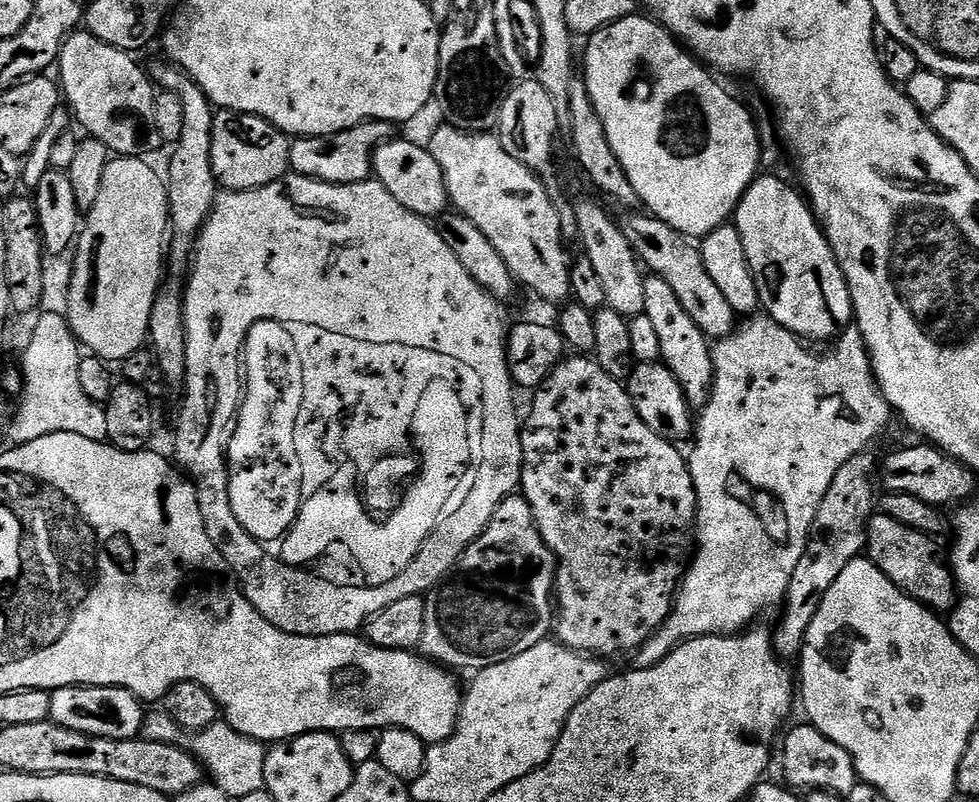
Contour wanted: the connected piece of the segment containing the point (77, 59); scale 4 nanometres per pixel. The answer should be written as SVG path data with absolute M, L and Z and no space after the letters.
M77 30L68 37L62 46L58 69L58 83L63 99L66 101L75 123L85 128L91 139L102 142L109 153L120 158L144 158L147 152L156 152L162 148L162 141L158 134L158 125L154 123L154 102L157 89L150 79L149 73L144 72L135 64L129 53L118 50L98 38L94 38L86 30Z

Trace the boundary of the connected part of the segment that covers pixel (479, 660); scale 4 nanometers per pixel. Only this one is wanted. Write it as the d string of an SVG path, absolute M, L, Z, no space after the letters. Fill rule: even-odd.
M523 495L508 496L494 510L494 518L490 518L483 534L460 555L451 573L427 593L426 626L422 629L419 651L449 670L489 668L518 654L526 654L530 646L549 639L553 631L555 586L556 556L536 529L530 506Z

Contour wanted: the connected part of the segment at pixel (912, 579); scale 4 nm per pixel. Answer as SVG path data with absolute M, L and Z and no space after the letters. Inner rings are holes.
M876 514L868 521L867 559L872 560L874 566L878 566L878 570L882 570L882 574L886 574L886 578L890 578L890 582L894 582L907 596L914 598L919 604L925 604L937 614L948 614L956 606L956 578L946 559L945 549L943 552L936 544L939 543L933 537L918 530L910 530L910 526L902 526L902 522L894 522L894 518L889 516Z

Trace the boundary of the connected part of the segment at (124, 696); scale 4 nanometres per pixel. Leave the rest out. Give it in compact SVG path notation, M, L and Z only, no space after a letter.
M79 684L69 688L57 688L52 692L51 720L66 730L78 730L78 734L90 734L102 738L135 740L141 735L146 717L145 705L130 690L125 688L99 688Z

